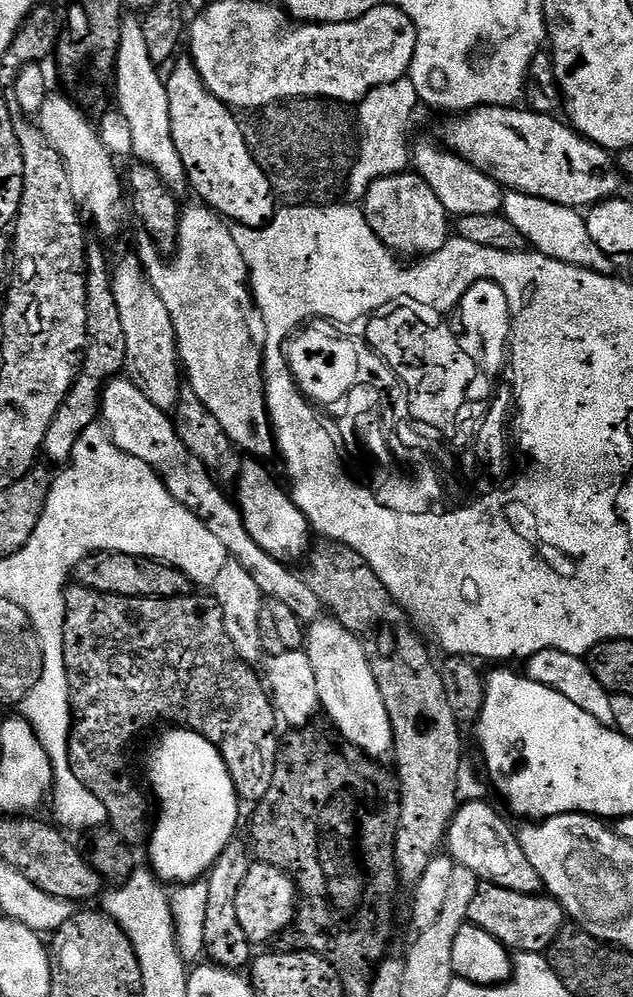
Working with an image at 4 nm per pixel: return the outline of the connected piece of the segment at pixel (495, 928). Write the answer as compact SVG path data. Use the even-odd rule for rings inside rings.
M483 882L477 883L476 893L470 902L468 923L475 928L486 930L509 953L547 953L548 948L558 938L566 923L564 907L553 896L547 894L518 894L518 890L506 890Z

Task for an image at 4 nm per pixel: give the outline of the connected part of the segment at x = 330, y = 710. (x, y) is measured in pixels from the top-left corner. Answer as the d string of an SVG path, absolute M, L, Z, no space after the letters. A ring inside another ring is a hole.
M331 618L313 620L306 628L306 651L314 666L314 678L318 682L320 707L323 715L332 719L331 727L345 740L358 746L367 756L384 758L393 751L390 714L382 702L378 682L374 682L374 670L362 650L362 642Z

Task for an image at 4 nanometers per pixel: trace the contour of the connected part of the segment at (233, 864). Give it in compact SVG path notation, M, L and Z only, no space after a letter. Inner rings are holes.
M236 838L226 846L226 850L222 850L218 862L214 862L211 872L206 877L210 895L206 902L204 951L207 959L217 968L228 968L232 972L247 969L254 959L254 946L238 923L238 890L253 863L254 856L249 845Z

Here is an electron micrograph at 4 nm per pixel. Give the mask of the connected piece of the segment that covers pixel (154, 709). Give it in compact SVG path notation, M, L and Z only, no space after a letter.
M73 583L73 584L72 584L72 585L71 585L71 587L69 587L69 588L68 588L68 589L67 589L67 591L65 591L65 594L64 594L64 601L65 601L65 602L66 602L66 618L65 618L65 619L64 619L64 639L63 639L63 641L62 641L62 643L63 643L63 645L64 645L64 657L65 657L65 658L66 658L66 674L67 674L67 675L68 675L68 685L69 685L69 686L70 686L70 702L71 702L71 703L72 703L72 732L71 732L71 733L70 733L70 735L69 735L69 736L68 736L68 757L69 757L69 758L70 758L70 766L71 766L71 767L72 767L72 769L73 769L73 770L74 770L74 778L78 778L78 782L82 782L82 786L86 786L86 790L90 790L90 794L94 794L94 798L98 798L98 802L102 802L102 806L106 806L106 814L107 814L107 815L108 815L108 822L107 822L107 827L110 827L110 828L112 828L112 829L114 829L114 831L115 831L115 832L117 832L117 833L118 833L118 835L120 835L120 836L121 836L121 838L122 838L122 839L123 839L123 840L125 840L125 842L126 842L126 843L128 843L128 844L130 844L130 845L133 845L133 846L139 846L139 844L141 844L141 846L144 846L144 845L147 845L147 844L148 844L148 843L149 843L149 840L150 840L150 816L149 816L149 820L148 820L148 800L149 800L149 797L148 797L148 796L147 796L147 795L146 795L146 792L145 792L145 796L146 796L146 797L144 797L144 792L143 792L143 790L142 790L142 789L140 789L140 788L135 788L135 786L134 786L134 785L132 785L132 772L131 772L131 770L130 770L130 769L128 769L128 751L130 751L130 750L131 750L131 748L132 748L132 743L134 743L134 742L135 742L135 740L136 740L136 739L138 739L138 738L139 738L139 736L140 736L140 735L142 735L142 734L143 734L143 732L144 732L144 731L146 731L146 730L147 730L147 728L152 728L152 727L154 727L154 726L155 726L155 724L156 724L156 723L158 723L158 722L159 722L159 720L165 720L165 722L166 722L166 723L168 723L168 726L175 726L175 727L177 727L177 728L189 728L189 730L190 730L190 731L191 731L191 732L197 732L197 733L198 733L198 734L202 734L202 735L203 735L203 736L204 736L204 737L206 737L206 738L207 738L207 739L208 739L208 741L209 741L209 742L211 742L211 744L212 744L212 745L213 745L213 746L214 746L214 747L215 747L215 748L216 748L216 749L218 749L218 751L220 751L220 753L221 753L221 754L222 754L222 758L223 758L223 759L224 759L224 761L225 761L225 762L226 762L226 766L227 766L227 767L228 767L228 769L229 769L229 770L230 770L230 778L231 778L231 779L232 779L232 781L233 781L233 782L234 782L234 786L235 786L235 787L236 787L236 793L237 793L237 794L239 794L239 796L240 796L240 799L241 799L241 801L244 801L244 802L247 802L247 803L248 803L248 800L249 800L249 802L250 802L250 804L249 804L249 805L252 805L252 806L255 806L255 805L257 805L257 804L259 804L259 802L260 802L260 800L261 800L261 799L262 799L262 798L266 798L266 790L270 790L270 782L271 782L271 781L272 781L272 779L273 779L273 778L274 778L274 770L275 770L275 769L276 769L276 753L277 753L277 752L279 752L279 750L280 750L280 745L281 745L281 741L280 741L280 740L279 740L279 739L277 739L277 740L276 740L276 724L277 724L277 725L278 725L278 717L277 717L277 715L276 715L276 707L274 707L274 705L273 705L273 704L272 704L272 697L271 697L271 695L270 695L270 693L269 693L269 691L268 691L268 689L267 689L267 687L266 687L266 684L265 684L265 681L264 681L264 680L263 680L263 679L262 679L262 676L261 676L261 673L260 673L260 672L259 672L259 671L257 671L257 669L256 669L256 668L255 668L255 667L253 667L253 665L251 665L251 664L247 664L247 662L246 662L246 661L244 661L244 660L243 660L243 659L242 659L242 657L241 657L241 656L240 656L240 655L239 655L239 654L238 654L238 650L234 650L234 642L230 642L230 634L226 634L226 626L225 626L225 625L224 625L224 619L223 619L223 618L222 618L222 606L218 606L218 602L217 602L217 601L216 601L216 599L215 599L215 598L213 598L213 597L212 597L212 596L211 596L211 595L208 595L208 596L199 596L199 594L193 594L193 595L190 595L190 596L179 596L179 597L178 597L178 598L170 598L170 599L169 599L169 600L155 600L155 599L154 599L154 598L126 598L126 597L125 597L125 596L115 596L115 595L114 595L114 594L102 594L102 593L101 593L101 592L95 592L95 591L94 591L94 590L90 590L90 589L89 589L89 588L83 588L83 587L82 587L82 585L81 585L81 584L78 584L78 583Z

